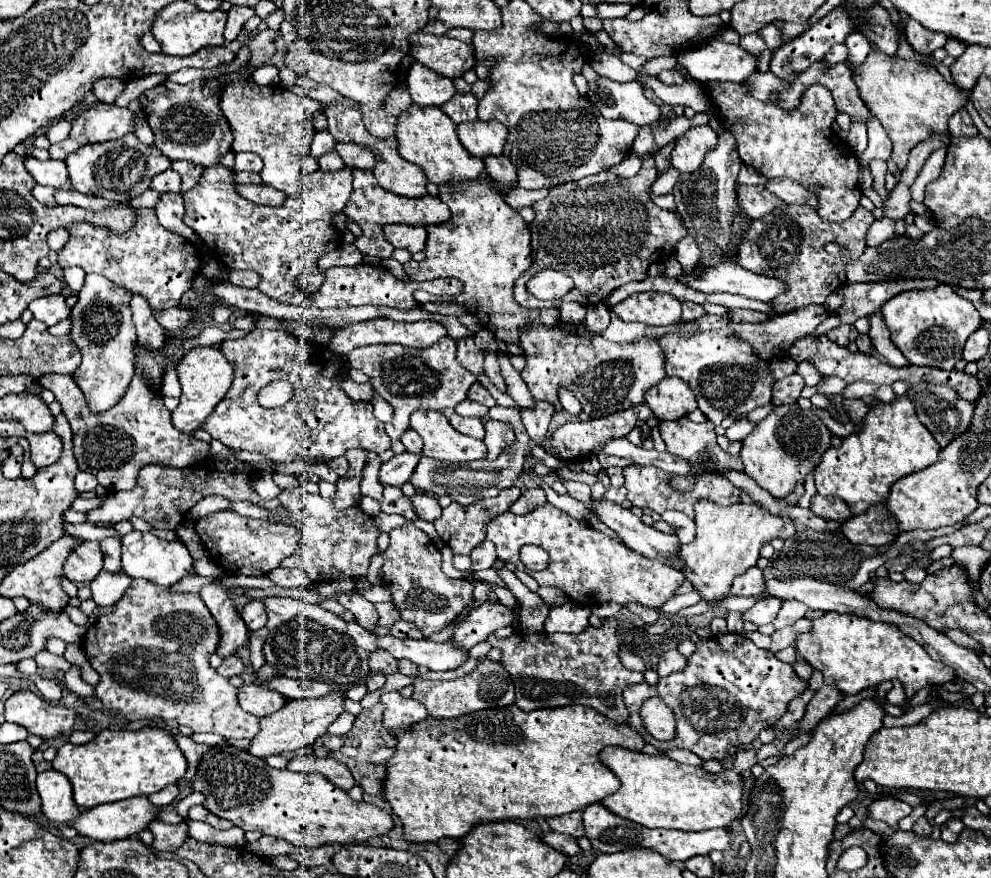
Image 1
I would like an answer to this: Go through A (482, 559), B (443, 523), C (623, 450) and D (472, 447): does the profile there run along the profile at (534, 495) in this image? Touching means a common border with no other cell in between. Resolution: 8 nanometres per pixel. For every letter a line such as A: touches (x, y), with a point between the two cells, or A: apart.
A: apart
B: touches (514, 501)
C: apart
D: apart

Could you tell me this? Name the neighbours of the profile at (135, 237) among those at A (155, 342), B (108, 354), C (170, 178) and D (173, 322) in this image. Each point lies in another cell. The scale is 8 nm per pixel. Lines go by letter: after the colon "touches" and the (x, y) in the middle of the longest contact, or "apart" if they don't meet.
A: touches (145, 298)
B: touches (111, 281)
C: apart
D: touches (162, 309)

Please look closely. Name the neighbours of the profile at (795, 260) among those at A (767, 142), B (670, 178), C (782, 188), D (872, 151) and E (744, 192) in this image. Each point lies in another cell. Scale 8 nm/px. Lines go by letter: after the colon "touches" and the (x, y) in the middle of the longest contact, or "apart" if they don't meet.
A: touches (836, 222)
B: apart
C: touches (802, 204)
D: apart
E: touches (769, 212)

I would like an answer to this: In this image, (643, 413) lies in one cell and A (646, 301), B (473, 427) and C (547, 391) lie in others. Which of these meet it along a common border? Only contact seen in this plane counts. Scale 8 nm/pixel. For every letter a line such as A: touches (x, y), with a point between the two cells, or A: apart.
A: apart
B: apart
C: touches (618, 411)

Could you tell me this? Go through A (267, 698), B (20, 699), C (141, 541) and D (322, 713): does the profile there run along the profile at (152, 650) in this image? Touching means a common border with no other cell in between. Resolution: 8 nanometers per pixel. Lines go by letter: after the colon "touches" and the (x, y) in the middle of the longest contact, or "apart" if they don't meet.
A: touches (244, 709)
B: apart
C: touches (150, 581)
D: touches (258, 730)

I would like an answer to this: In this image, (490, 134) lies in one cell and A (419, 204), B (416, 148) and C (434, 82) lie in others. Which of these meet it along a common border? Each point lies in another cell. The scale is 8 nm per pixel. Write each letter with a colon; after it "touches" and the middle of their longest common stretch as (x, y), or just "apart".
A: apart
B: touches (465, 147)
C: apart

